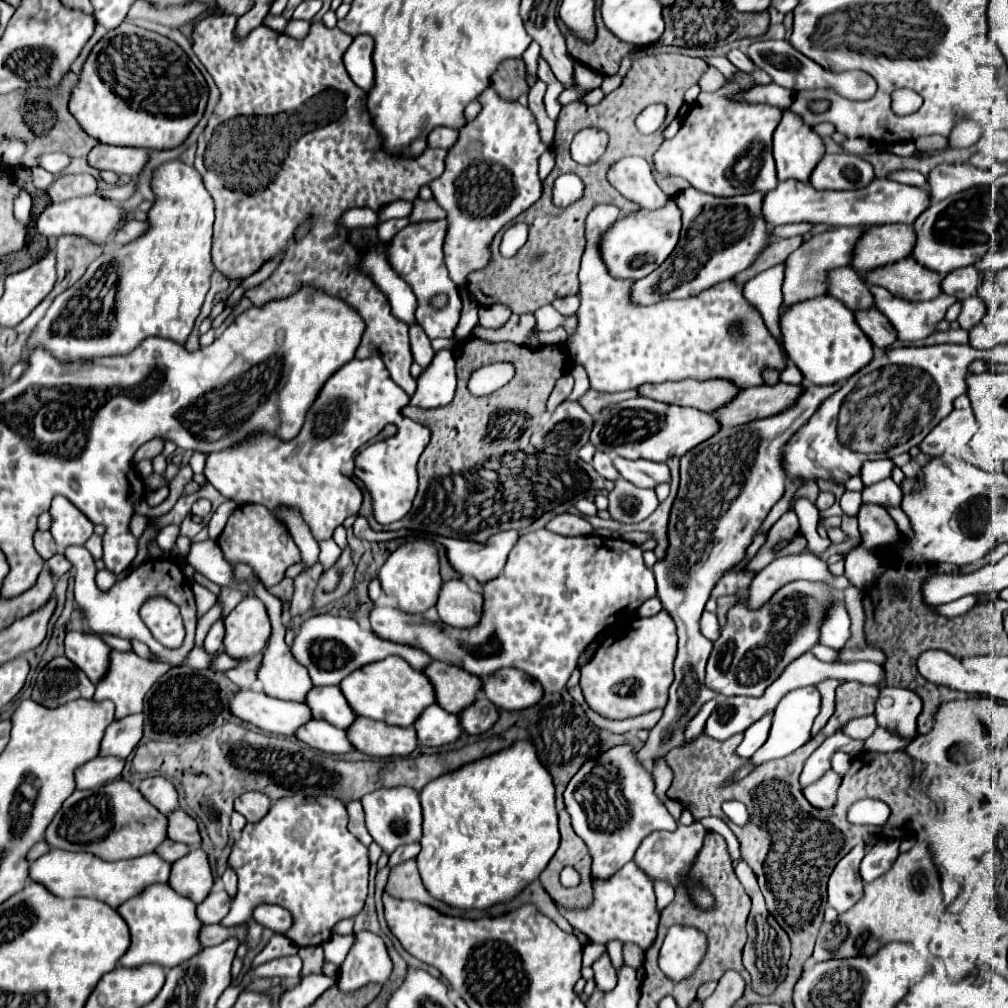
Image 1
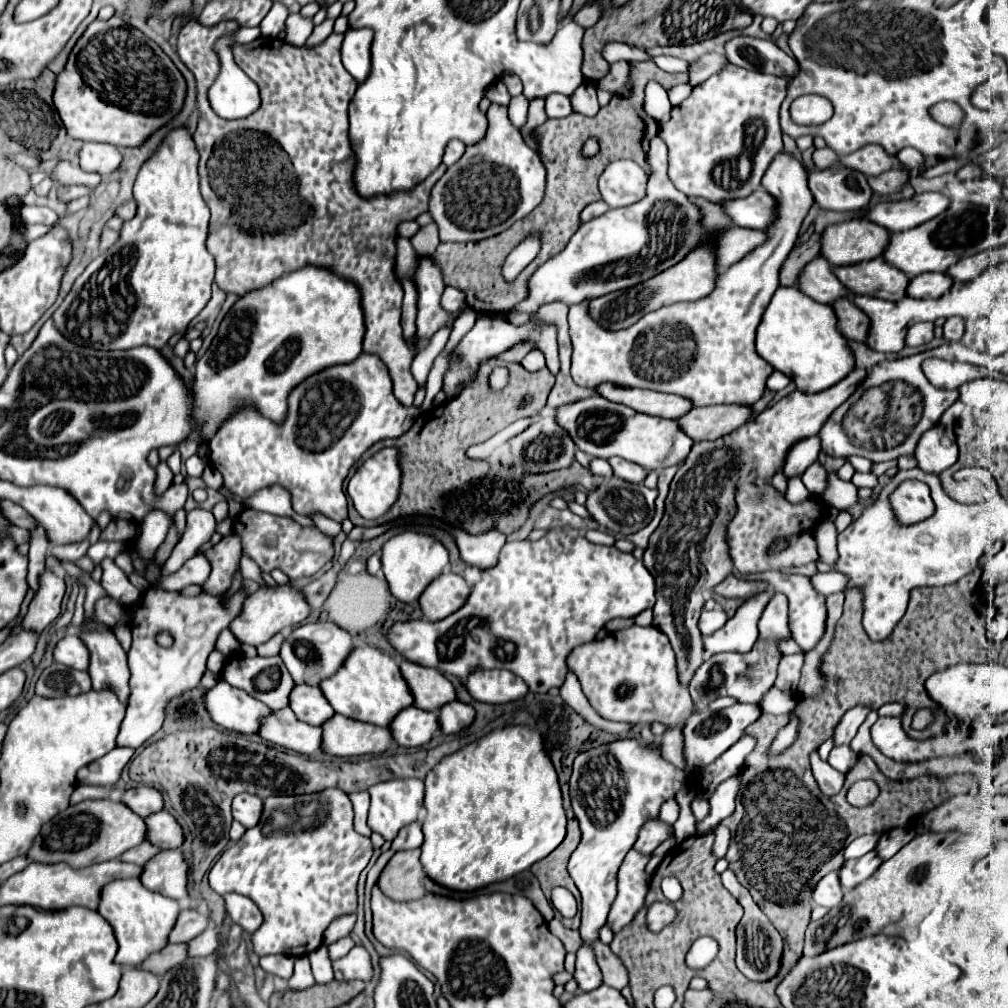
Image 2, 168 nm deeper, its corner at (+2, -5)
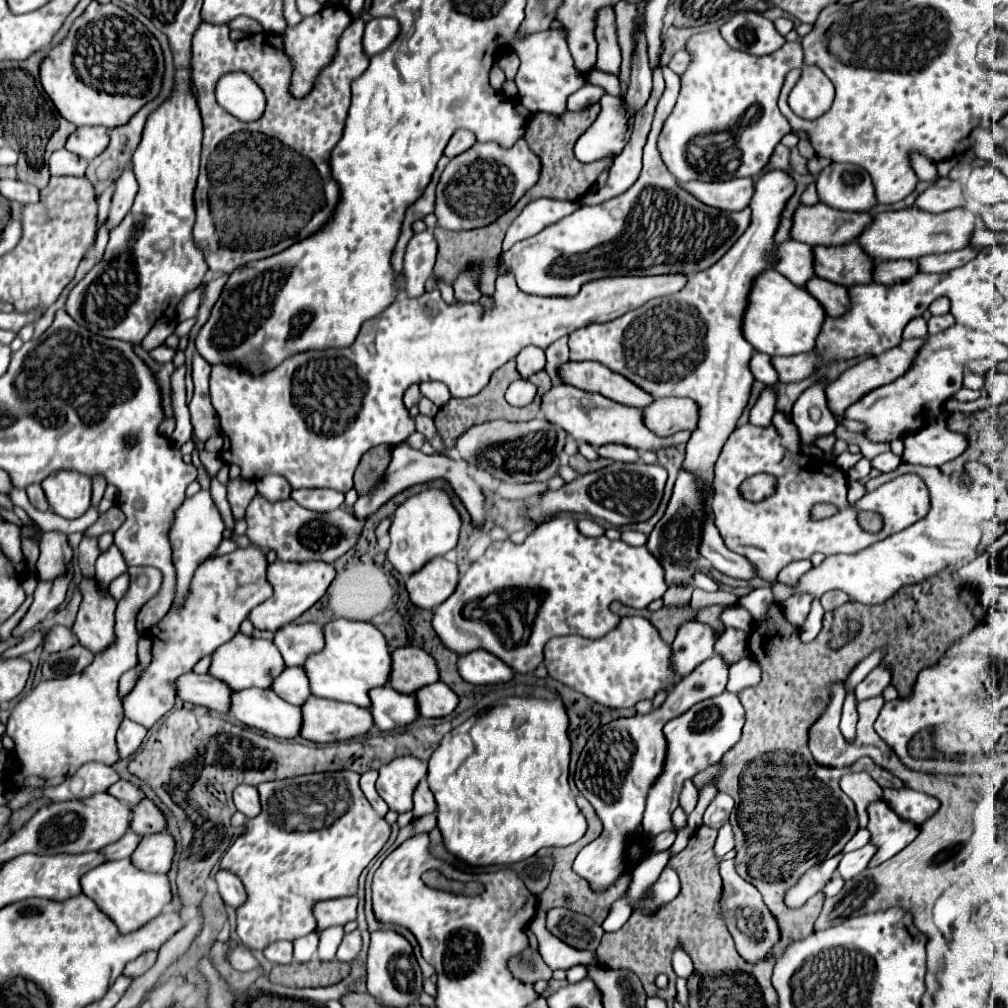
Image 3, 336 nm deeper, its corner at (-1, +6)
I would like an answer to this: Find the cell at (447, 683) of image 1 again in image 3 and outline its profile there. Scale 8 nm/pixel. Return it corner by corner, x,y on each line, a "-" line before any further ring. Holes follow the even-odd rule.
399,647
393,651
393,689
415,695
421,687
439,681
435,659
417,647

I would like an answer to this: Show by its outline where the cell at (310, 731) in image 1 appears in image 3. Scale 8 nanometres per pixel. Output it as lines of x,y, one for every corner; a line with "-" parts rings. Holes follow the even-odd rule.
243,689
233,693
231,715
241,723
279,739
295,739
301,733
301,707
281,701
271,689

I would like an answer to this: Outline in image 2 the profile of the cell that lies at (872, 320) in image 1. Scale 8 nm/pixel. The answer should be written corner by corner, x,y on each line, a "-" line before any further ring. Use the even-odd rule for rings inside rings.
838,300
838,304
830,304
836,318
838,318
838,330
844,338
862,342
868,336
870,320
852,300

